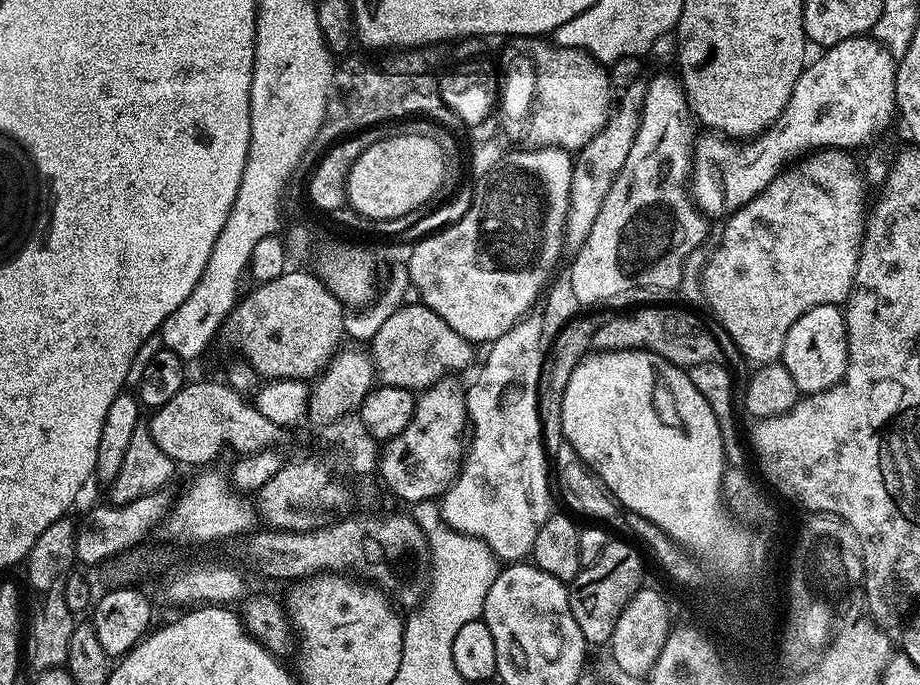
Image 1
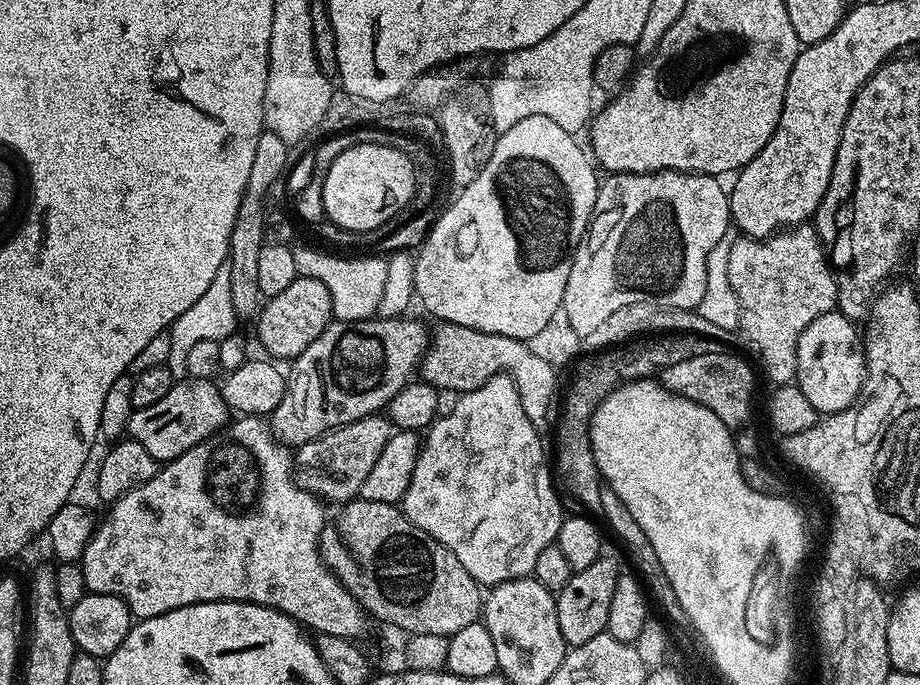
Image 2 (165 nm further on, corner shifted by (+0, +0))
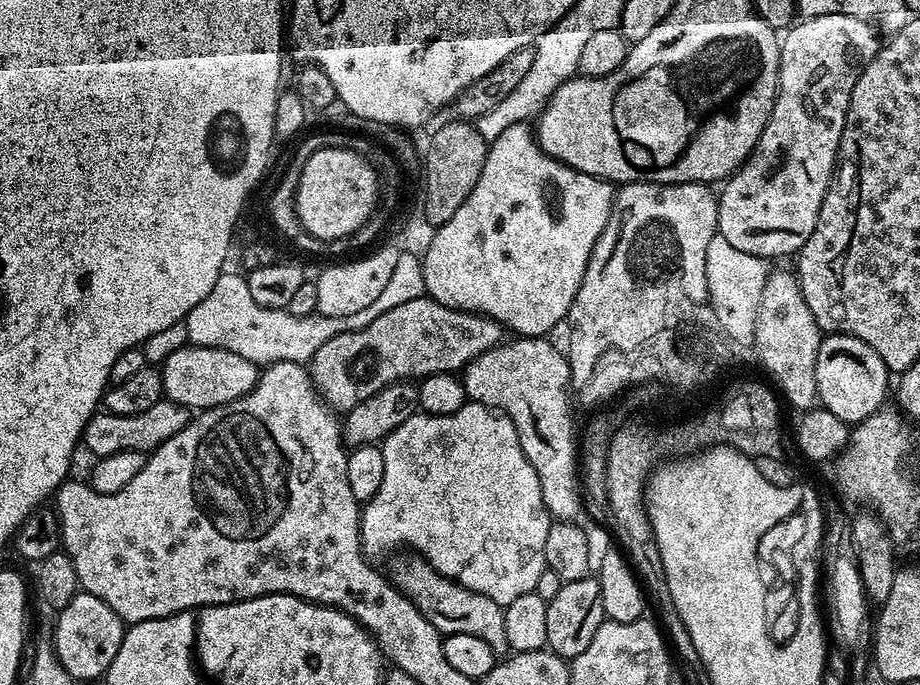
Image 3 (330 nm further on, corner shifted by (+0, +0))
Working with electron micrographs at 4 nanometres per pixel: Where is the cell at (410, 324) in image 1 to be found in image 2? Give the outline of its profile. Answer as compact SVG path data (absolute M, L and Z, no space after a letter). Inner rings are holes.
M440 322L435 326L437 328L431 329L428 349L425 350L418 369L419 375L427 384L432 384L445 393L463 394L478 390L478 386L482 386L490 378L507 374L516 383L526 418L530 418L534 425L543 425L543 420L552 408L552 399L556 396L558 372L550 362L538 358L522 340L506 338L502 334L486 334L457 324Z

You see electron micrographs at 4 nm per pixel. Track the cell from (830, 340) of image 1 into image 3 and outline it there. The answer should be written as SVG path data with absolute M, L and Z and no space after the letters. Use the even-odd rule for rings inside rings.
M841 332L823 337L818 346L816 363L816 381L818 382L818 400L834 418L855 426L870 418L885 407L884 399L890 396L890 373L888 367L878 358L878 354L866 342Z

